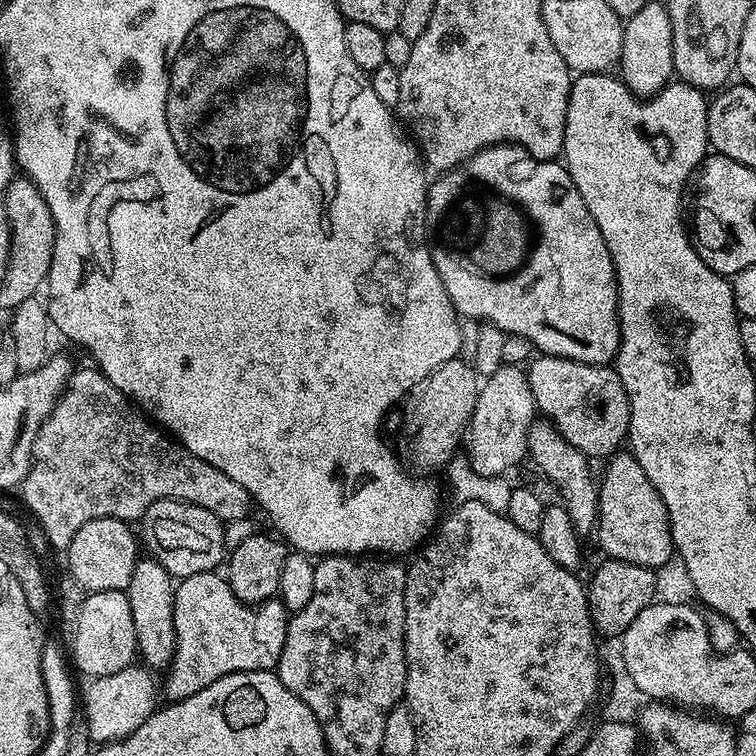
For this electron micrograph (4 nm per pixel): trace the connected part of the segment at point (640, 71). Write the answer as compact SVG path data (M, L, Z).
M650 2L638 10L638 14L624 20L622 54L618 75L634 95L647 98L670 83L674 76L674 46L672 45L672 23L667 3Z

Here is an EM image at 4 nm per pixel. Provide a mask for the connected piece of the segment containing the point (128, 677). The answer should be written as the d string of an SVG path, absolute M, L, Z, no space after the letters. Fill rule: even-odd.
M133 662L128 667L118 670L118 674L94 676L87 681L84 692L82 688L82 711L93 745L103 746L111 744L114 740L126 738L134 734L134 730L138 730L138 726L142 726L146 718L152 716L158 707L158 680L151 675L155 676L147 667Z

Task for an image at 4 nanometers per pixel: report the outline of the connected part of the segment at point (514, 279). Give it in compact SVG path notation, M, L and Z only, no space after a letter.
M497 146L484 148L460 167L437 176L440 177L431 181L428 190L426 224L430 229L432 261L438 270L438 278L442 278L442 286L446 286L446 294L450 294L457 313L470 320L498 326L506 334L530 338L533 349L545 356L561 356L583 364L611 365L616 359L616 351L620 345L614 262L610 258L610 250L606 250L606 242L602 238L602 230L598 230L598 222L590 218L590 210L586 210L586 202L582 202L582 194L578 194L578 186L574 186L574 178L570 178L563 163L555 159L533 160L523 148Z

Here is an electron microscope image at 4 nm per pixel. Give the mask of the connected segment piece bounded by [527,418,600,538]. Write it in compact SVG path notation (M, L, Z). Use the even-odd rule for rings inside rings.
M543 418L532 421L528 431L527 455L532 456L536 468L556 487L559 503L563 504L566 514L570 514L570 522L574 522L574 530L582 538L588 538L595 533L596 519L598 518L598 498L600 489L597 477L592 477L592 468L589 457L579 452L552 423Z

